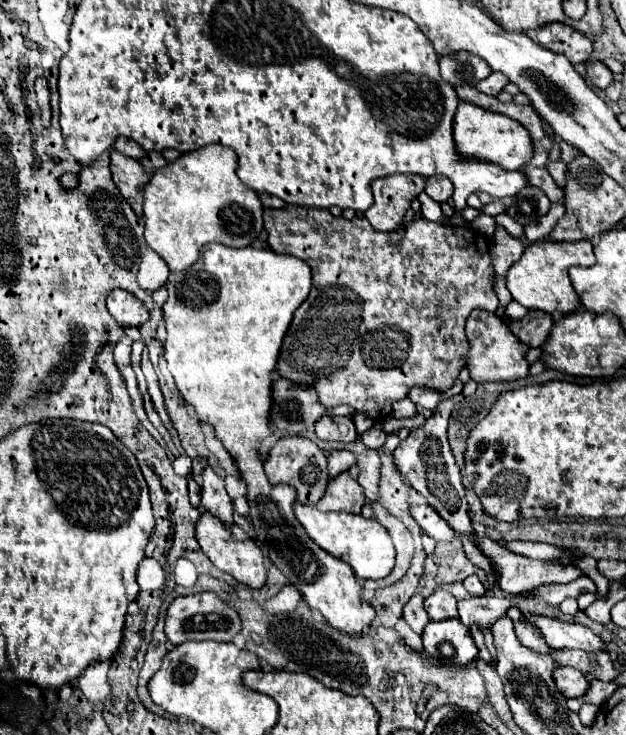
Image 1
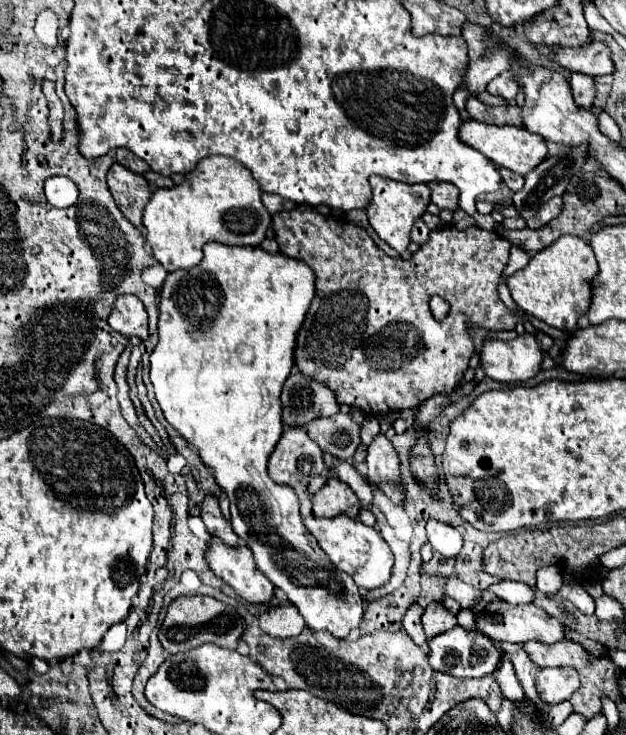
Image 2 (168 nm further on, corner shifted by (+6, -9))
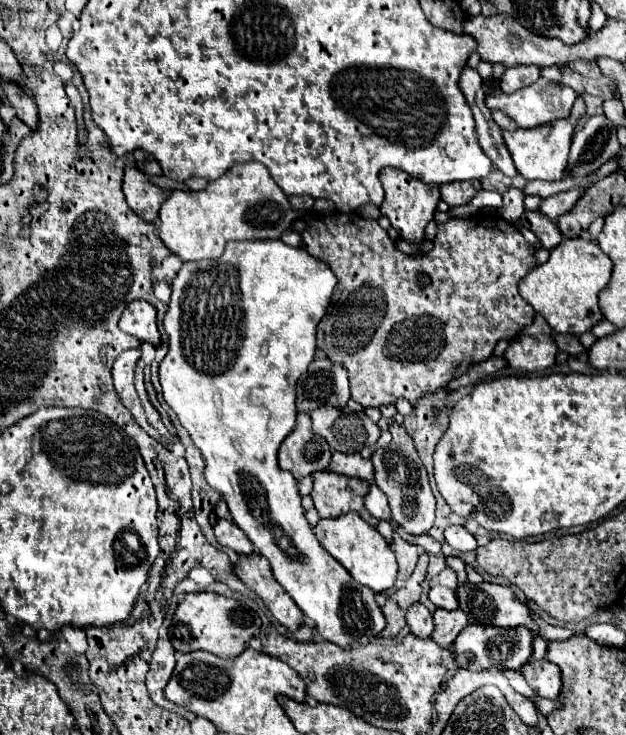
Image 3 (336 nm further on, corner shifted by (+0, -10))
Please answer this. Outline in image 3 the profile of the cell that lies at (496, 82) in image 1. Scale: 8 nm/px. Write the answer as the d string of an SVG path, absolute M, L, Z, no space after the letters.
M514 66L514 68L508 68L504 74L502 74L502 80L500 80L500 88L510 94L518 88L524 88L524 86L530 86L532 82L536 82L540 78L540 66Z

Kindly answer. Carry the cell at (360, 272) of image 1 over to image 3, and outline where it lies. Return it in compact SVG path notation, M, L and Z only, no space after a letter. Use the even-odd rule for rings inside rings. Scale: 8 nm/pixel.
M334 212L326 218L322 216L304 216L304 220L308 222L308 228L302 232L302 238L304 238L304 248L318 258L326 260L328 266L334 270L334 274L338 276L338 288L332 296L332 304L326 312L326 316L320 320L320 326L318 326L318 348L322 352L326 352L332 362L336 364L342 364L346 366L346 370L350 372L350 390L352 390L352 398L362 404L362 406L382 406L382 404L394 404L398 398L408 398L410 402L422 398L424 394L428 392L436 392L438 388L446 386L452 378L458 378L462 376L470 364L476 364L480 360L486 360L492 352L494 352L494 346L498 340L502 338L514 338L522 328L530 326L536 312L534 308L518 294L518 282L522 276L526 276L538 262L536 262L536 248L532 244L528 244L524 240L524 236L514 228L514 224L502 220L502 216L472 216L472 218L450 218L448 222L442 222L438 224L438 232L434 236L434 248L432 252L426 252L426 254L404 254L396 248L396 244L392 242L392 238L388 236L388 232L376 222L376 220L366 220L362 218L360 214L356 212L350 212L350 214L344 214L344 212ZM420 274L426 274L430 276L430 284L426 288L420 286L418 282L418 276Z

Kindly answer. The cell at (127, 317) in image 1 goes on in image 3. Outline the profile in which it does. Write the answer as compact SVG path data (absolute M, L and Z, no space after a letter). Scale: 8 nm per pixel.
M134 300L128 308L124 308L120 318L120 330L154 346L160 346L162 342L156 324L156 308L144 300Z

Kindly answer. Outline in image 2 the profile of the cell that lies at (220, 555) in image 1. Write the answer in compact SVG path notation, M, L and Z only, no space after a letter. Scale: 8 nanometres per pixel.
M212 537L204 559L210 571L228 583L246 603L268 605L274 597L274 585L260 573L246 545L230 547L218 537Z

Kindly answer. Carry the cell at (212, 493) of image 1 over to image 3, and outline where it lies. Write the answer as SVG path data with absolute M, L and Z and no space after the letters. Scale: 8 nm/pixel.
M218 520L214 526L214 534L218 538L218 542L224 548L232 548L238 554L252 554L256 552L252 542L248 542L248 538L244 538L244 534L240 534L238 526L230 520Z

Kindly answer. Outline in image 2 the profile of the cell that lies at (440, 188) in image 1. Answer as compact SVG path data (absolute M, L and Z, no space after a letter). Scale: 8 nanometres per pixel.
M432 181L428 183L432 189L430 203L434 203L438 209L450 209L454 211L458 207L458 189L452 183L442 183L442 181Z

